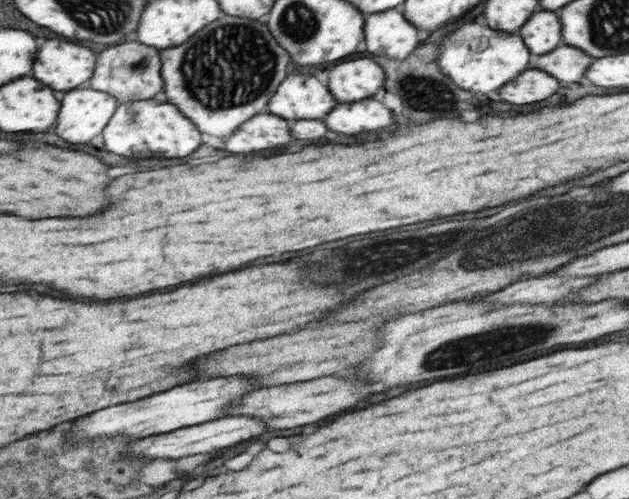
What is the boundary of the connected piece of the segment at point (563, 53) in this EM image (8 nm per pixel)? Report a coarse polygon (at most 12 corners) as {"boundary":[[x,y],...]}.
{"boundary":[[566,43],[534,55],[532,69],[578,83],[596,59]]}

